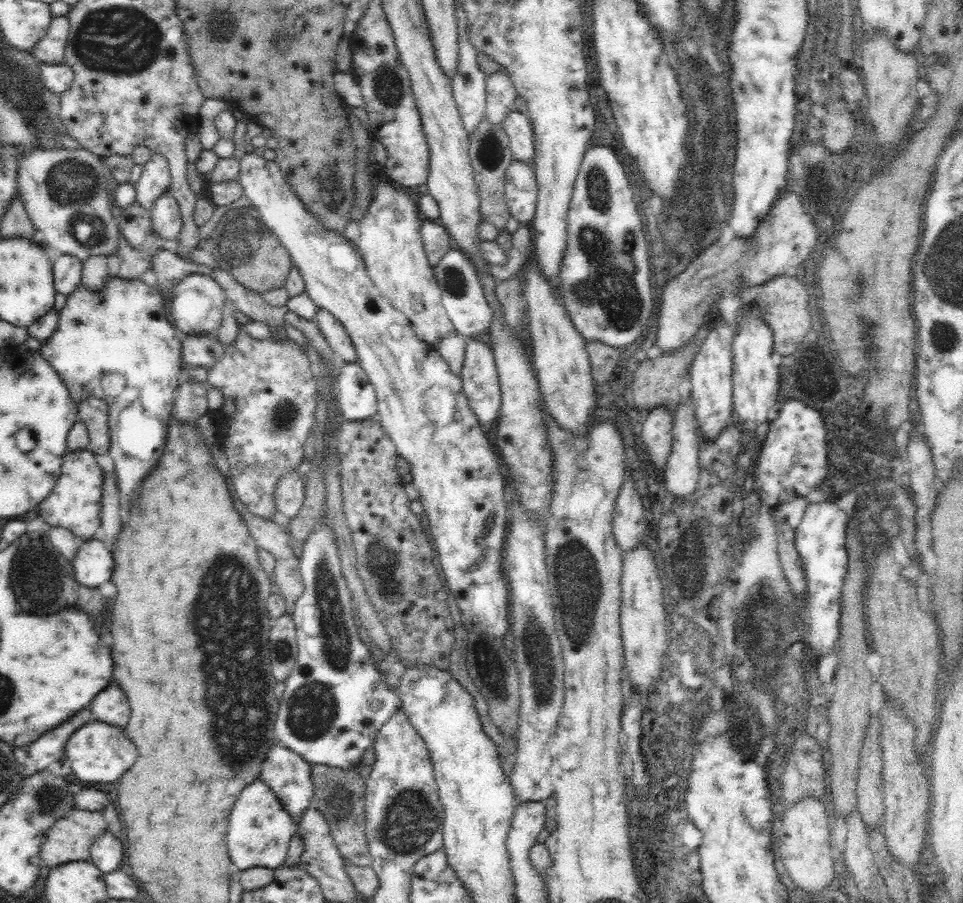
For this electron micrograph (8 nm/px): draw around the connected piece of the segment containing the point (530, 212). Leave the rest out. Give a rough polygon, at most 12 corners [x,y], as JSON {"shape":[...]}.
{"shape":[[535,168],[506,169],[504,191],[511,216],[531,225],[538,197]]}

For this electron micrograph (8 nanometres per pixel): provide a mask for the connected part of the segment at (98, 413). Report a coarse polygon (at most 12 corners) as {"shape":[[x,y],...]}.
{"shape":[[88,396],[77,405],[87,449],[109,451],[109,406]]}

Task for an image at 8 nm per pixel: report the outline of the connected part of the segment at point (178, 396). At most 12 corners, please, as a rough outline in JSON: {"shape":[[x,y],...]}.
{"shape":[[181,379],[172,421],[194,425],[208,413],[203,382]]}

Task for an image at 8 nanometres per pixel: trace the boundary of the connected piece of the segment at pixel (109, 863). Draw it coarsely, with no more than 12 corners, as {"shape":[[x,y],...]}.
{"shape":[[107,830],[92,841],[90,862],[103,875],[118,870],[120,840]]}

